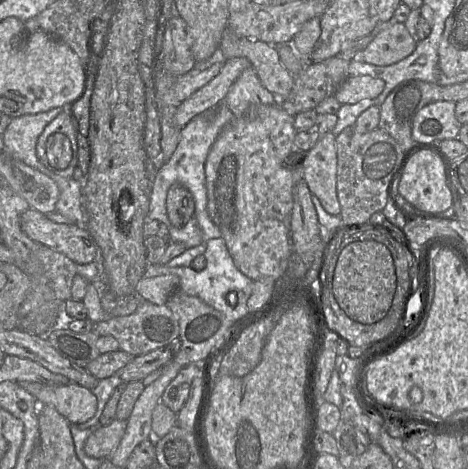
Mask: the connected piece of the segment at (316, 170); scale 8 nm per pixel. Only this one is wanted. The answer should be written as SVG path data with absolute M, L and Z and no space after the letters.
M332 131L325 133L316 145L306 153L302 164L302 178L311 194L319 199L325 211L330 215L339 216L341 207L336 189L337 154L335 138L336 136Z

